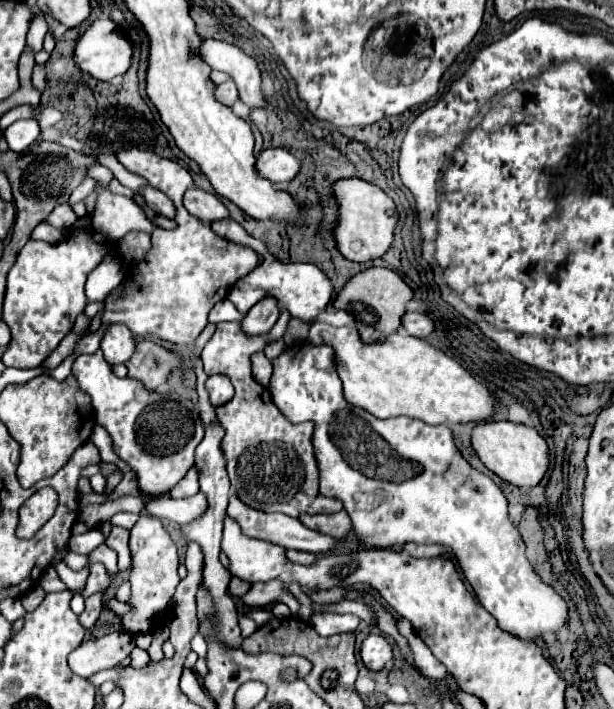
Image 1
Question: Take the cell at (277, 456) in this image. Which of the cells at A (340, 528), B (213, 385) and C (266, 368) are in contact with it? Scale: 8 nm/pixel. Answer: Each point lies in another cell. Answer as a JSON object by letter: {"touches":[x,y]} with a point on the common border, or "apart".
{"A":{"touches":[321,513]},"B":{"touches":[230,382]},"C":{"touches":[252,373]}}

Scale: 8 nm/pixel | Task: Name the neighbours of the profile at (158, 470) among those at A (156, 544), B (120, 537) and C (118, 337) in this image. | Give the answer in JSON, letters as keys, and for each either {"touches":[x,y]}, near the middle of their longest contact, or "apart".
{"A":"apart","B":"apart","C":{"touches":[104,357]}}

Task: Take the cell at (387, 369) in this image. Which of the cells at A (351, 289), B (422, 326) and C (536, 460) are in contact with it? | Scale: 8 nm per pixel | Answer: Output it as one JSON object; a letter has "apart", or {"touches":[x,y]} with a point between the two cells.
{"A":{"touches":[375,340]},"B":{"touches":[411,334]},"C":{"touches":[482,421]}}

